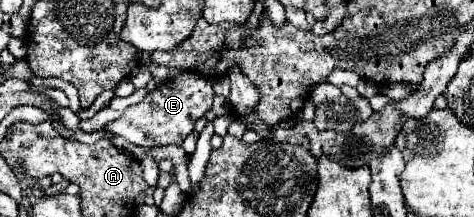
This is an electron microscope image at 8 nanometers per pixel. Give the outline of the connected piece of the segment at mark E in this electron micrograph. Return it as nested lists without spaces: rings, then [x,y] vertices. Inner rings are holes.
[[[180,73],[166,85],[150,91],[140,103],[130,105],[124,115],[104,127],[112,135],[120,135],[134,145],[180,145],[192,131],[194,123],[212,107],[212,85],[198,73]]]

